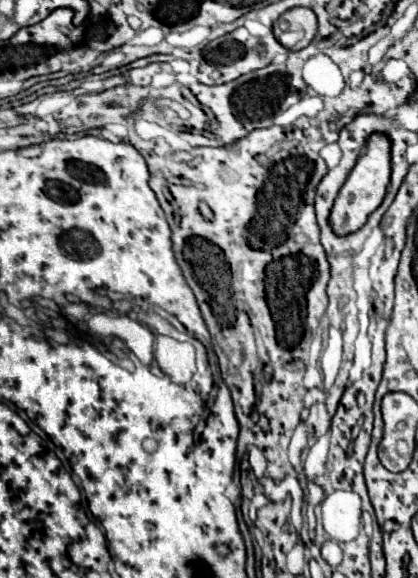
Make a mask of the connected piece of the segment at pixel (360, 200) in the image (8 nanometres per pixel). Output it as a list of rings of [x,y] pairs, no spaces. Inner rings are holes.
[[[372,132],[366,140],[366,154],[358,158],[356,166],[352,168],[346,184],[342,186],[336,202],[334,202],[334,208],[332,208],[332,214],[330,214],[330,222],[332,222],[332,228],[336,230],[336,234],[348,234],[352,230],[358,230],[360,226],[364,226],[368,214],[372,210],[376,210],[386,194],[386,188],[388,188],[388,182],[390,182],[390,148],[392,148],[392,142],[388,138],[388,134],[384,132]]]

